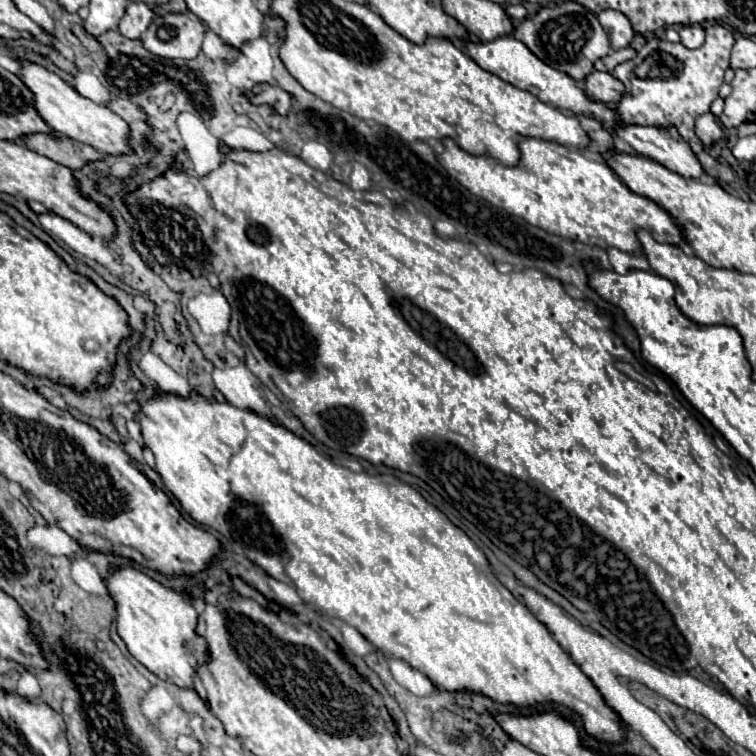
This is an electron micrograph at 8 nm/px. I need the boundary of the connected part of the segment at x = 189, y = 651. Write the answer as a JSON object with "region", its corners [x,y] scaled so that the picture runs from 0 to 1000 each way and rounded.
{"region":[[[172,749],[153,754],[140,767],[140,775],[153,796],[156,839],[167,849],[172,865],[212,899],[238,910],[257,910],[259,884],[278,876],[275,852],[259,839],[259,804],[238,786],[217,778]]]}

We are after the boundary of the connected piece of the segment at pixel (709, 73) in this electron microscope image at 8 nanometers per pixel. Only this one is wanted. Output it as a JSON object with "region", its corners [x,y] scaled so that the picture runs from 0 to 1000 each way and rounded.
{"region":[[[955,32],[937,34],[934,56],[921,66],[870,48],[857,48],[841,77],[823,82],[810,95],[828,114],[817,138],[820,156],[825,161],[841,161],[844,167],[894,167],[899,183],[905,183],[921,204],[929,201],[931,196],[918,177],[918,161],[926,151],[937,148],[939,138],[950,130],[950,116],[958,111],[958,95],[966,87],[968,61],[971,45]]]}

